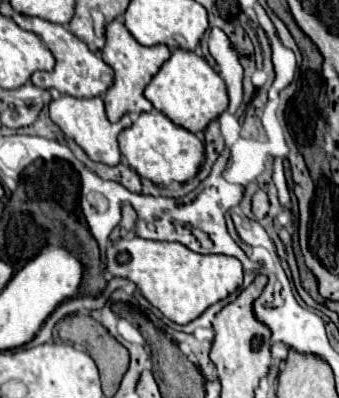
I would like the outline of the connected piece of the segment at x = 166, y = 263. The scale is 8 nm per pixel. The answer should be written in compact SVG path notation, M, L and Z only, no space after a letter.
M121 238L119 250L107 248L107 270L113 276L131 280L141 294L175 324L189 324L211 304L227 298L243 284L243 268L237 258L223 254L197 254L177 242L157 242L145 238Z

